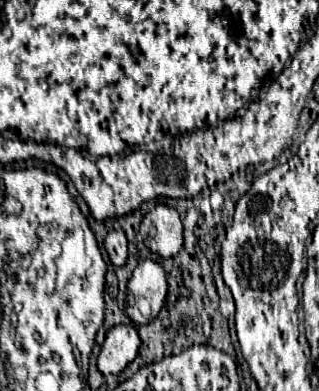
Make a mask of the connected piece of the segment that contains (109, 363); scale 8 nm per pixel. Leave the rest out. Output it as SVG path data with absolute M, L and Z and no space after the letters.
M115 325L107 331L97 359L99 371L107 375L121 373L137 355L141 339L133 325Z

